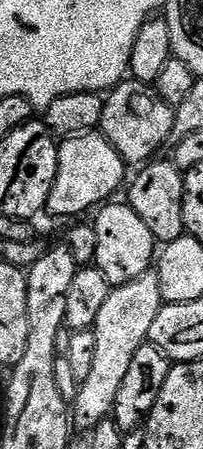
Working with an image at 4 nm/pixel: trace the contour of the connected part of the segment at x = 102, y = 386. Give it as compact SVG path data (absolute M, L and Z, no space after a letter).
M148 273L128 283L112 286L93 328L97 337L97 349L93 349L93 369L89 369L89 377L80 382L77 401L73 404L73 423L78 430L80 427L83 433L90 432L114 412L117 393L125 382L129 364L137 349L150 340L153 321L157 321L157 313L164 305L158 274Z

